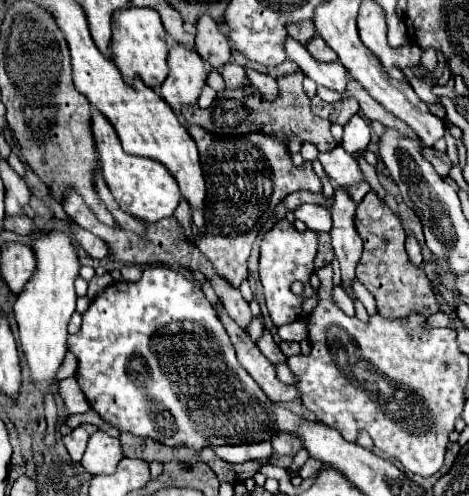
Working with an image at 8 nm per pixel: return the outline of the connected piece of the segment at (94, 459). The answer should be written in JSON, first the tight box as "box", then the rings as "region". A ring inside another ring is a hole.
{"box":[82,429,124,475],"region":[[[98,429],[90,439],[86,453],[82,457],[82,465],[88,473],[100,475],[100,473],[114,473],[116,465],[124,459],[120,441],[116,437],[110,437],[102,429]]]}

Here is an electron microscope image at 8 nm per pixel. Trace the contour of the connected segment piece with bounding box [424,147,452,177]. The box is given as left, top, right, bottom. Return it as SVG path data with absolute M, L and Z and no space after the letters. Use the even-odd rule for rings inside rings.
M428 147L424 151L424 157L428 157L428 161L430 161L431 165L441 177L449 175L452 164L445 152L436 151L436 149Z

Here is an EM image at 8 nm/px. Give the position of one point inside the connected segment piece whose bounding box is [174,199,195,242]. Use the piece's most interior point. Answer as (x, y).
(183, 213)

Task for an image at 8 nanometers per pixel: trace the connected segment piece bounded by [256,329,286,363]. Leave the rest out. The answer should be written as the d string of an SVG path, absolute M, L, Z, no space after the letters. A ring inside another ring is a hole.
M268 329L262 331L262 335L260 335L260 339L258 339L256 345L258 345L258 349L260 349L272 363L282 363L282 361L286 361L286 357L280 353L280 349L278 349L278 345L274 343L272 333L270 333Z

